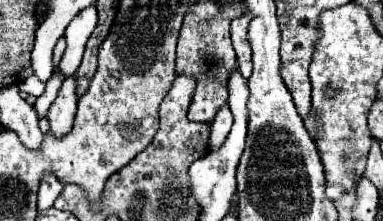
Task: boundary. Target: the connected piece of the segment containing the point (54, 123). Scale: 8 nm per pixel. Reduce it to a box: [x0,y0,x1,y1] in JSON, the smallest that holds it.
[46,75,78,135]

